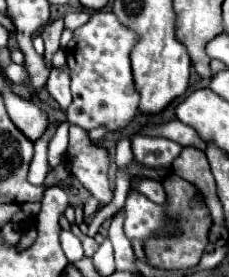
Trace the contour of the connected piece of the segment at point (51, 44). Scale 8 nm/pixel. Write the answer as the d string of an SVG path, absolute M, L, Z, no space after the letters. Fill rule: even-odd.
M57 19L57 21L49 23L49 25L45 25L43 31L41 31L41 37L43 37L43 41L45 41L45 55L43 55L43 57L45 57L47 65L51 65L51 57L53 57L53 53L59 49L61 31L63 31L63 19Z

